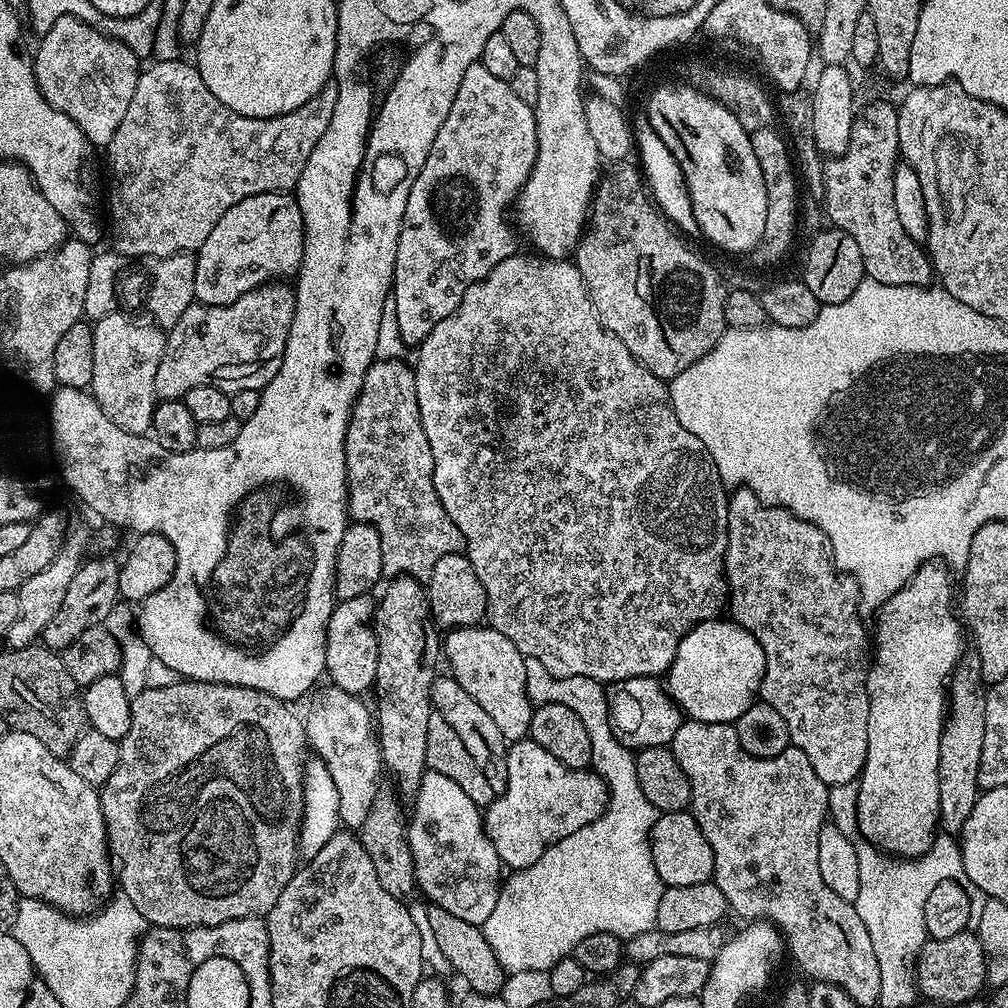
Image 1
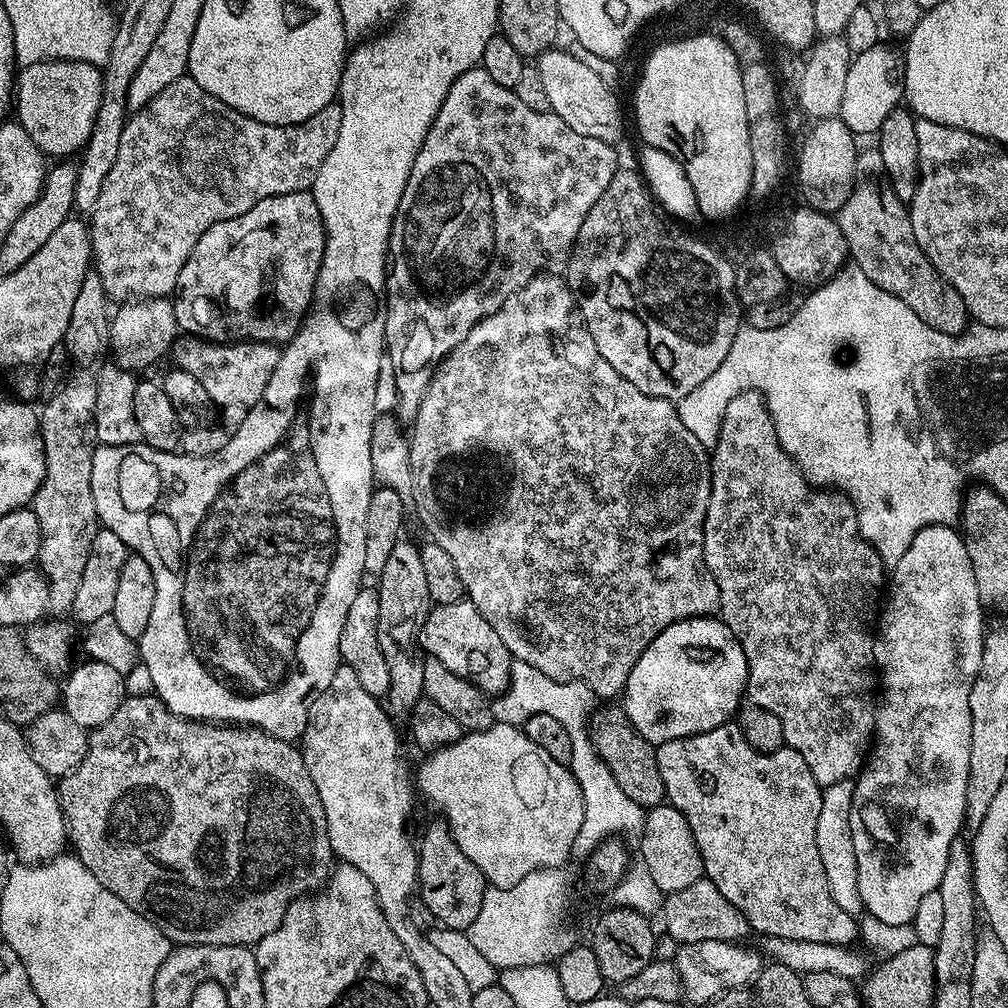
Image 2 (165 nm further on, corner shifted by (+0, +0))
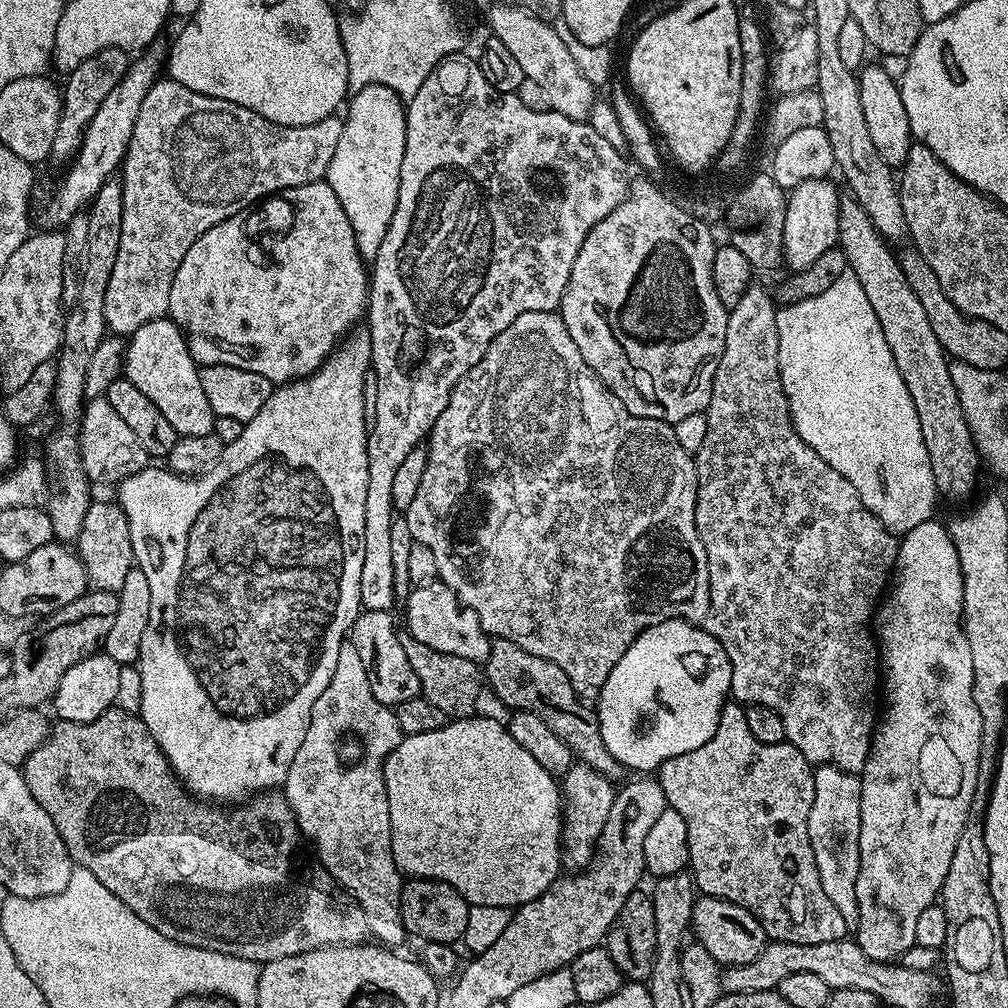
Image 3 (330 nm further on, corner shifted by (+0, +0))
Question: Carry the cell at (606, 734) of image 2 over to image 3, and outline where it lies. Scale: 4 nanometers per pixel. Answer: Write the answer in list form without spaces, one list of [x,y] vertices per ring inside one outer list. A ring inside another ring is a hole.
[[[496,638],[490,646],[490,654],[483,662],[482,676],[487,687],[492,688],[498,698],[502,698],[505,708],[532,712],[542,718],[542,722],[546,722],[546,726],[550,726],[550,730],[554,730],[554,734],[566,742],[579,763],[598,770],[598,774],[613,782],[625,779],[624,765],[613,758],[610,750],[606,750],[595,711],[580,701],[581,693],[554,662],[538,658],[538,654],[530,654],[530,650],[522,650],[522,646],[514,642]]]

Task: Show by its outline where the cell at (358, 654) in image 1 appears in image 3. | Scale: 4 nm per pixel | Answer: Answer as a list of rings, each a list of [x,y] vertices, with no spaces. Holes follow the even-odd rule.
[[[361,611],[350,629],[352,645],[357,648],[358,655],[362,657],[362,662],[366,666],[366,674],[370,678],[370,690],[374,690],[374,698],[389,706],[410,702],[410,698],[421,695],[420,679],[418,674],[414,674],[410,661],[406,658],[406,650],[402,650],[400,632],[392,618],[394,618],[392,612]]]

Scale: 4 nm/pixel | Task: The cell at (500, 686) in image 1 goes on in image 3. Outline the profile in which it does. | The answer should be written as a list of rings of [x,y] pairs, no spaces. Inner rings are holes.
[[[441,579],[429,584],[415,585],[409,591],[404,604],[404,616],[408,619],[406,630],[418,642],[430,646],[430,650],[442,650],[442,654],[454,654],[454,658],[466,658],[470,662],[483,665],[490,654],[493,637],[478,622],[478,614],[464,607],[459,598]]]

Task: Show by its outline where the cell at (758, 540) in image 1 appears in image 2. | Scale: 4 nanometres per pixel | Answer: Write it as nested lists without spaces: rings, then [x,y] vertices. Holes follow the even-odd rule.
[[[749,390],[735,396],[726,406],[726,414],[722,418],[720,433],[716,439],[716,447],[711,449],[712,485],[710,486],[710,506],[706,506],[706,522],[704,523],[704,561],[710,570],[713,580],[720,591],[719,619],[738,638],[748,663],[748,687],[746,696],[751,703],[762,706],[762,710],[770,710],[782,722],[784,743],[789,748],[798,750],[802,758],[806,758],[806,766],[810,766],[810,774],[814,774],[821,789],[830,787],[834,782],[852,780],[863,769],[870,745],[876,730],[877,697],[872,697],[872,687],[878,684],[878,669],[874,646],[876,636],[874,625],[878,620],[876,599],[881,599],[886,588],[886,566],[876,552],[876,547],[868,540],[860,537],[860,527],[856,517],[856,507],[851,500],[839,490],[825,490],[814,486],[802,474],[802,470],[792,461],[790,454],[782,450],[782,442],[776,433],[776,422],[772,419],[767,402],[755,390]]]

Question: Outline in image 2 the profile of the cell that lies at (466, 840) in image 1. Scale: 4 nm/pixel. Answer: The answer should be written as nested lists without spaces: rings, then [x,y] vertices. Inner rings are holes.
[[[447,827],[428,828],[418,840],[418,896],[434,914],[437,925],[467,930],[482,910],[486,881],[482,870],[462,850],[450,835]]]

